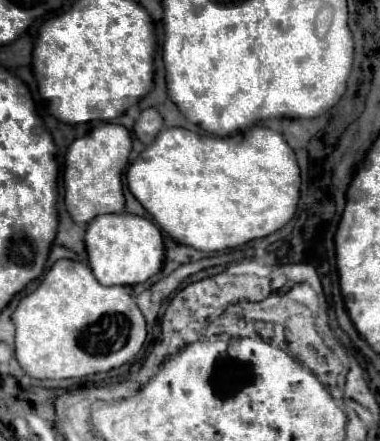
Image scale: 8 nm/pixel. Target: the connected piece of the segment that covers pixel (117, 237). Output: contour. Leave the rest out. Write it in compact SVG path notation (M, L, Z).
M115 213L95 217L85 235L89 267L101 285L137 285L159 273L163 265L165 245L159 227L139 215Z

